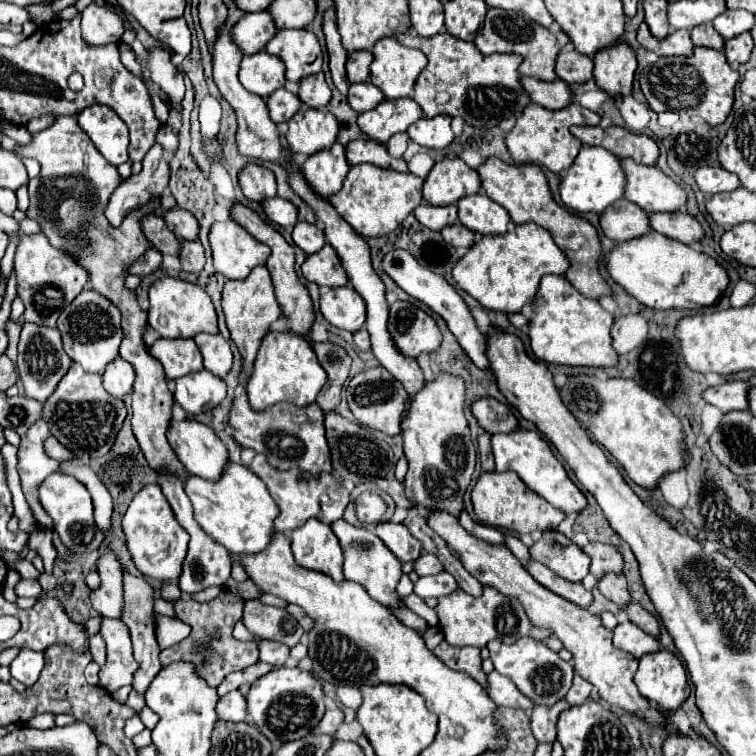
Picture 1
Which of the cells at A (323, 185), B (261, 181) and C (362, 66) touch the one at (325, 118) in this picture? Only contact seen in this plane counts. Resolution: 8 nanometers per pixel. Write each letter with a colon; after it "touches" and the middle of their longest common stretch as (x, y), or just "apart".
A: touches (322, 150)
B: apart
C: apart

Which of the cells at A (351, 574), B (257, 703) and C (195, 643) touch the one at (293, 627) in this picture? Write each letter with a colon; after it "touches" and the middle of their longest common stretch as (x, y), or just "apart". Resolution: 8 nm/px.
A: apart
B: apart
C: touches (243, 610)

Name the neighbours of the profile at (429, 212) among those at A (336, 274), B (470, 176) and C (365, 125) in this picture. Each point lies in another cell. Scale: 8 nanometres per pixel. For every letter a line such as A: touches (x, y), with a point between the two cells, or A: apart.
A: apart
B: touches (441, 205)
C: apart

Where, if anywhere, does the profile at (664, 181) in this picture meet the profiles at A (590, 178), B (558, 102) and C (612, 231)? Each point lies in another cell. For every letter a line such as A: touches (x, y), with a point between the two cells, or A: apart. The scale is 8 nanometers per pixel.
A: touches (623, 176)
B: apart
C: touches (636, 205)

